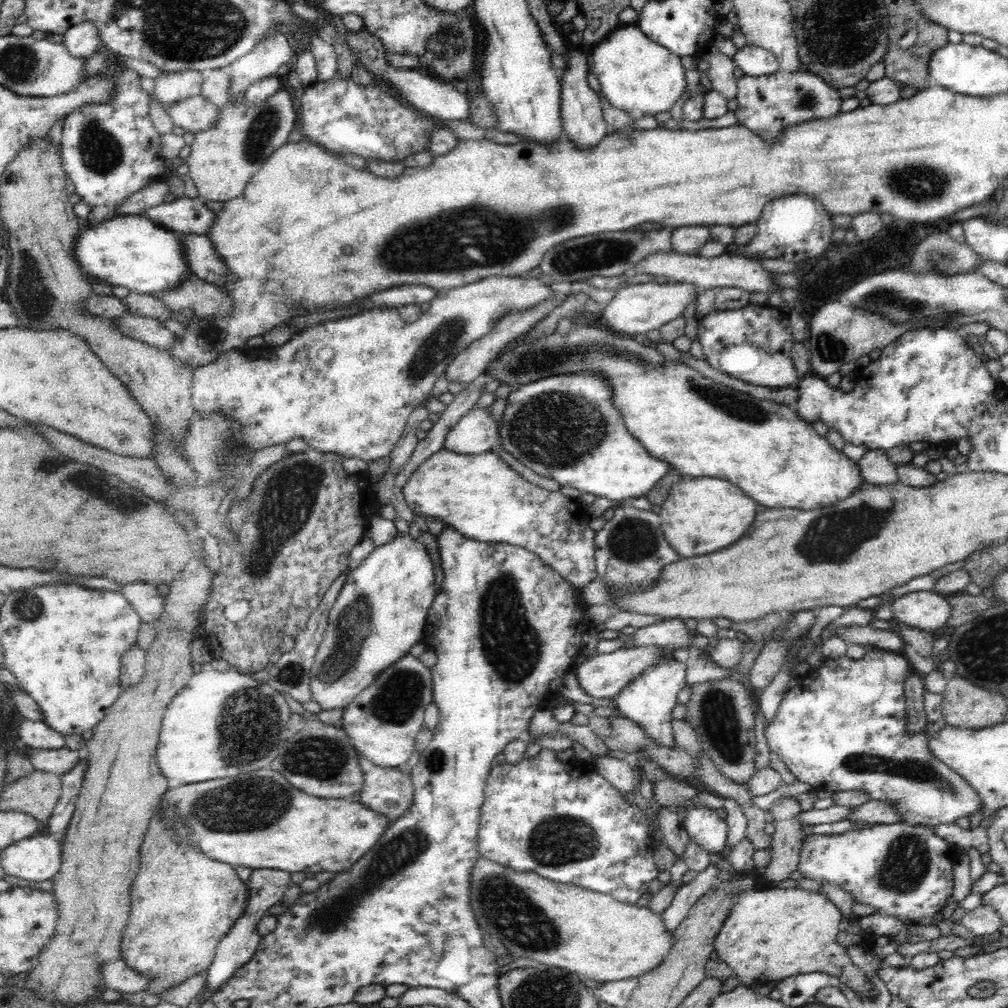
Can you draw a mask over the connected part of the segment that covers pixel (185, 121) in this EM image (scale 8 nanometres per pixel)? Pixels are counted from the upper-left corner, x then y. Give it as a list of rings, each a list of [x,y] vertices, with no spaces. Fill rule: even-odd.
[[[201,95],[177,102],[166,111],[174,126],[192,134],[211,130],[221,116],[221,108]]]

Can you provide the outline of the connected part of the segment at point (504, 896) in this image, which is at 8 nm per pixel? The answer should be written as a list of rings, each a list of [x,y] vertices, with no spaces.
[[[481,857],[470,874],[470,907],[480,928],[500,939],[513,958],[530,958],[603,983],[636,978],[654,970],[674,944],[673,932],[664,927],[661,913],[648,906],[626,904],[607,894],[554,882],[535,872],[518,872]]]

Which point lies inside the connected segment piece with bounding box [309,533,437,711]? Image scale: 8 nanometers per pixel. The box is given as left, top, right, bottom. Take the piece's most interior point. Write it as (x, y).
(381, 613)

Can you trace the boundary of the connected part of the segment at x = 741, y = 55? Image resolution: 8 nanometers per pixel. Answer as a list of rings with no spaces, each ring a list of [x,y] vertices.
[[[744,45],[733,56],[737,68],[748,76],[766,76],[778,70],[776,56],[762,47]]]

